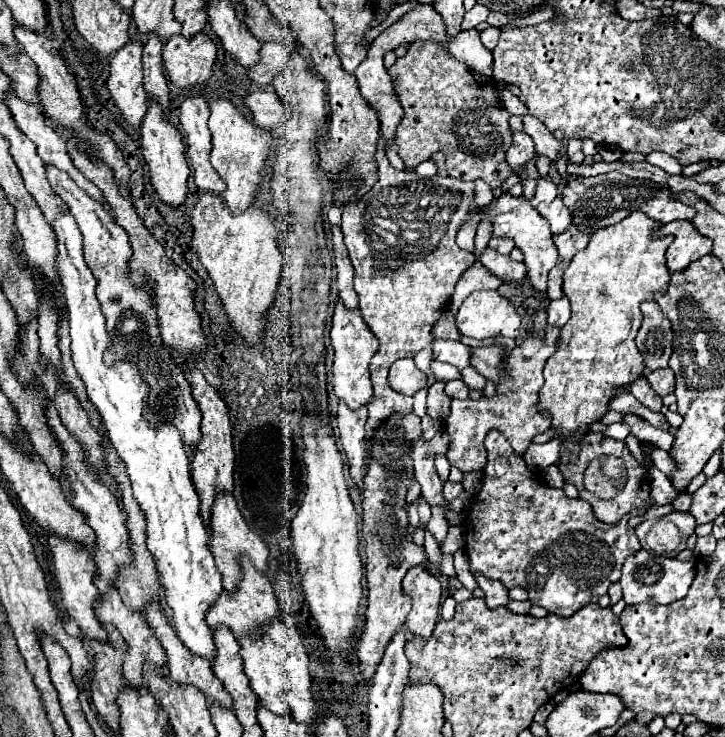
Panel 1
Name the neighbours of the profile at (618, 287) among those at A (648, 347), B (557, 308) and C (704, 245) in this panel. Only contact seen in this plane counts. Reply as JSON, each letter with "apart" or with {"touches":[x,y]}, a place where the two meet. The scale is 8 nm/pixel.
{"A":{"touches":[637,333]},"B":{"touches":[570,309]},"C":{"touches":[667,247]}}

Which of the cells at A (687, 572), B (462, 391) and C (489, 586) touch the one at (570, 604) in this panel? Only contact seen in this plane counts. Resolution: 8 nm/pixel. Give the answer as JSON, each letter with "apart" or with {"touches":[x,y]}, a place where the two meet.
{"A":{"touches":[621,568]},"B":"apart","C":{"touches":[493,579]}}

